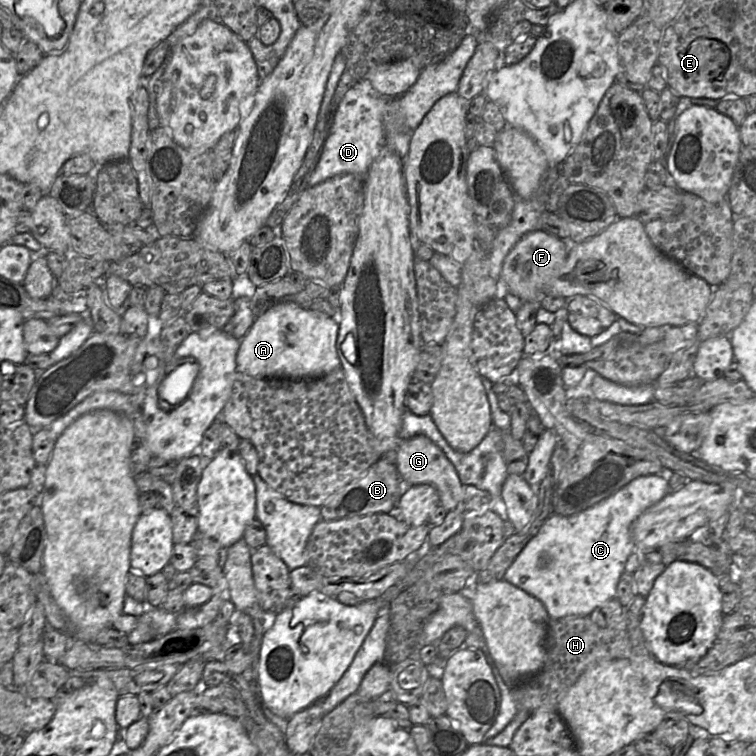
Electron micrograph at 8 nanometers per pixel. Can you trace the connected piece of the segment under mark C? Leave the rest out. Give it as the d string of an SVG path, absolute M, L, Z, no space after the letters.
M663 471L633 479L613 495L580 513L567 517L552 514L516 556L503 579L538 599L551 619L589 616L595 608L616 598L616 587L626 560L636 547L630 531L632 523L670 491L668 474Z

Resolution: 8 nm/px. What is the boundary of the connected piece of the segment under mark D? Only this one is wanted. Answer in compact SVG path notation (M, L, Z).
M475 34L467 35L448 57L425 67L415 84L397 98L381 96L366 79L357 82L338 105L308 185L315 186L343 173L365 176L385 146L404 160L409 153L412 132L438 100L456 92L461 76L478 45Z

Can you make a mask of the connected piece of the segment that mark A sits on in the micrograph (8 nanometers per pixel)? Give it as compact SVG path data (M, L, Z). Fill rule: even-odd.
M293 302L279 303L256 318L241 339L236 355L237 371L255 378L317 378L341 365L336 342L337 318L304 309Z

